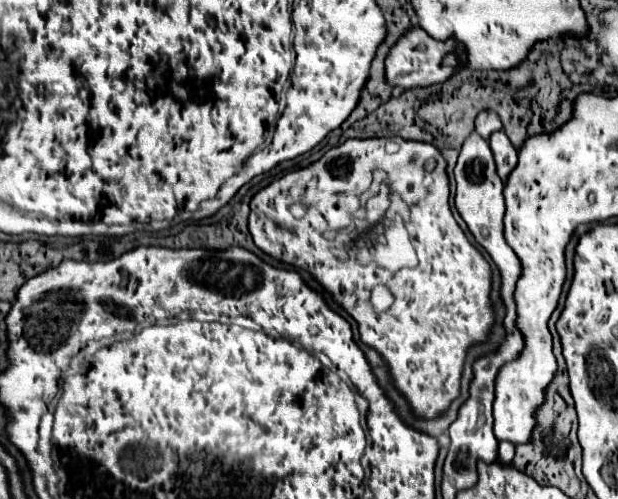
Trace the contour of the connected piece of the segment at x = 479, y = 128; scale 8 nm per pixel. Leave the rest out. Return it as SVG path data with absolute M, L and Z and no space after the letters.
M481 111L475 119L475 131L483 137L483 139L489 139L491 133L495 131L501 131L501 121L497 117L495 111Z

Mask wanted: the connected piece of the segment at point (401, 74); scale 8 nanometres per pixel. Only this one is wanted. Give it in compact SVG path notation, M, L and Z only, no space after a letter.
M419 27L411 29L387 53L387 83L391 87L399 87L399 89L413 89L413 87L435 85L435 83L441 83L441 81L449 79L455 71L449 69L449 67L443 67L441 59L445 57L445 53L453 51L453 47L455 47L453 41L441 43L441 41L435 41L433 37L429 37Z

